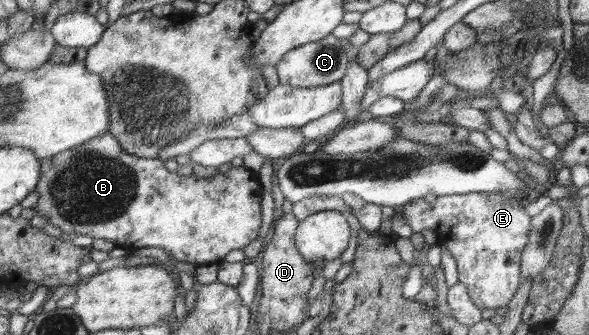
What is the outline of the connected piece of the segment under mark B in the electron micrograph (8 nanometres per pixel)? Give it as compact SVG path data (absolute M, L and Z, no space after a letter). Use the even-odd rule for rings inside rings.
M111 132L93 137L88 143L57 156L40 159L41 181L35 214L47 216L49 224L59 227L62 233L109 239L115 246L131 251L141 247L161 247L174 259L195 265L223 262L229 251L244 249L255 241L261 227L259 201L263 195L263 187L255 172L241 165L231 166L227 172L213 174L210 178L181 177L178 172L167 171L161 160L160 157L149 159L127 153Z

